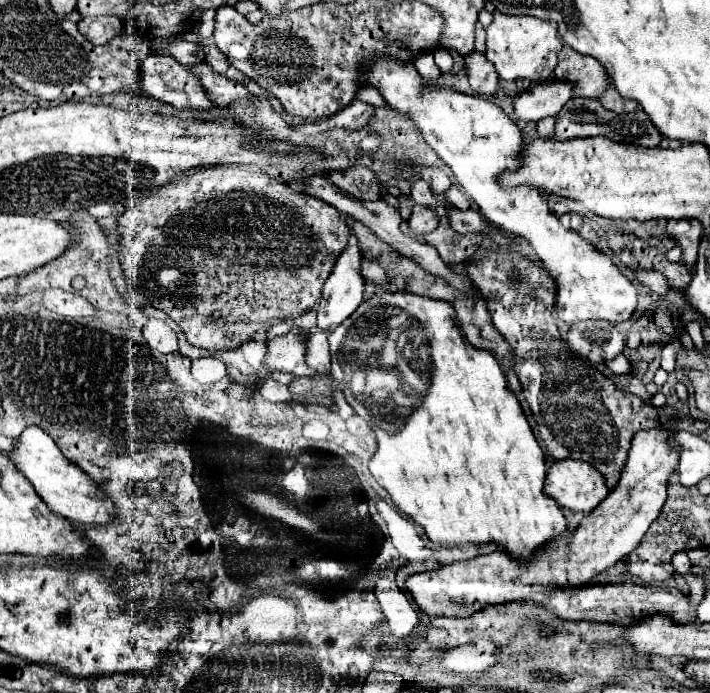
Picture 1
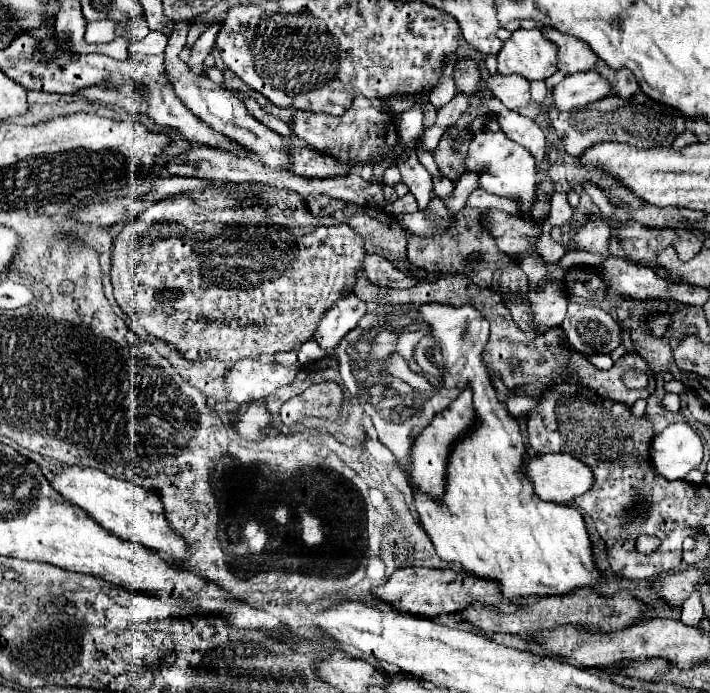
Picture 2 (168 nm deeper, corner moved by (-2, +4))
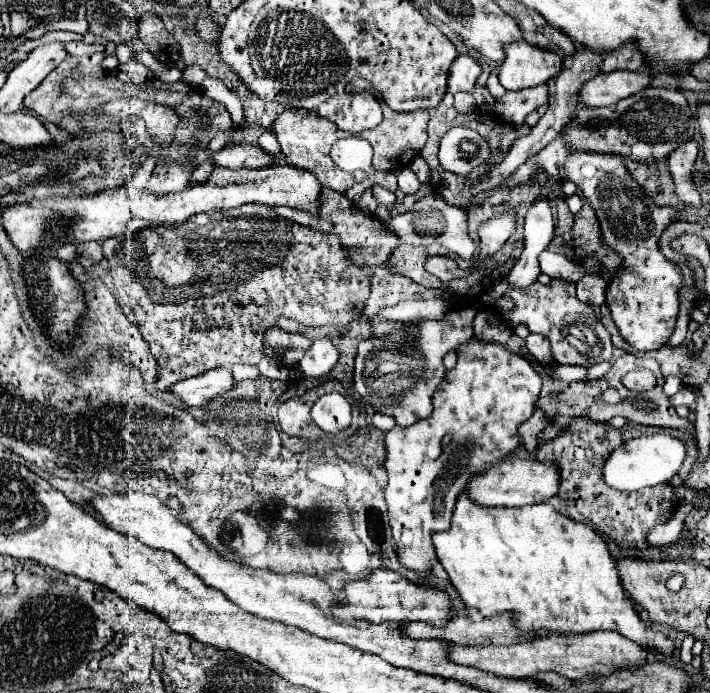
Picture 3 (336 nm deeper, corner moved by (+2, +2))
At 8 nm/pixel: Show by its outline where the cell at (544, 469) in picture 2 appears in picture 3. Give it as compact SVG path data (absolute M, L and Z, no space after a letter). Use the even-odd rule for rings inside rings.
M506 458L490 466L484 474L474 476L470 482L470 498L480 506L526 506L536 502L548 502L558 494L560 472L552 462Z

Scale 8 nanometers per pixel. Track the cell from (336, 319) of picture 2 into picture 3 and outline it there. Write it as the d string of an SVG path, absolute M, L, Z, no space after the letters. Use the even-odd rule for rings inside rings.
M326 336L322 340L314 340L310 350L304 354L304 358L300 360L300 370L304 372L304 376L324 376L330 372L330 368L334 368L338 360L338 350L334 348L332 340Z

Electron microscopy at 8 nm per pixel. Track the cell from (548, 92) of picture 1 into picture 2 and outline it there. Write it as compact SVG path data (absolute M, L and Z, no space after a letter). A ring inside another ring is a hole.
M578 72L572 76L566 76L556 90L552 92L552 100L556 110L566 112L578 106L586 106L590 102L596 102L600 98L606 98L612 94L610 82L602 78L596 72Z

